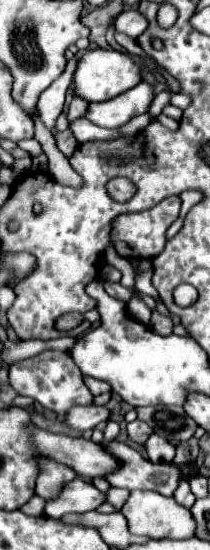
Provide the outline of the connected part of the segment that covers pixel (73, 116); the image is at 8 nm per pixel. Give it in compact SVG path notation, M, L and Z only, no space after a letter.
M73 97L68 110L68 123L74 123L76 119L82 117L86 113L88 102L80 97Z

